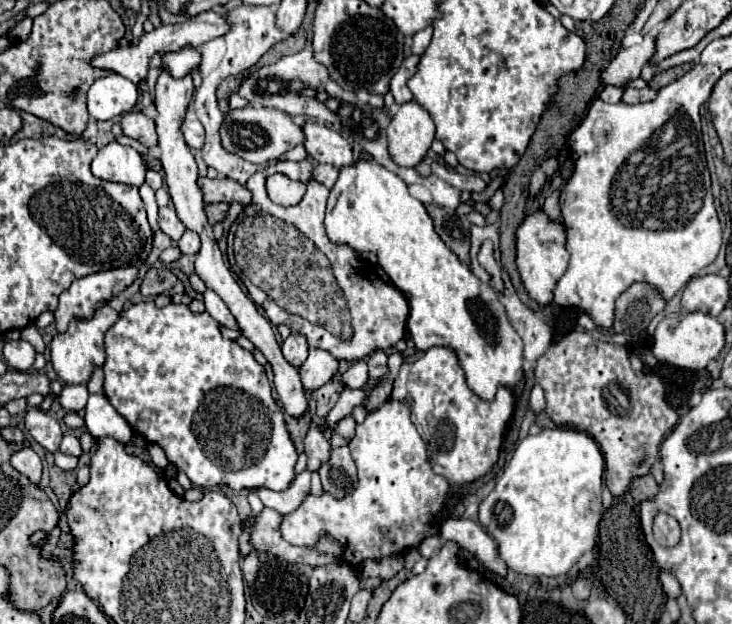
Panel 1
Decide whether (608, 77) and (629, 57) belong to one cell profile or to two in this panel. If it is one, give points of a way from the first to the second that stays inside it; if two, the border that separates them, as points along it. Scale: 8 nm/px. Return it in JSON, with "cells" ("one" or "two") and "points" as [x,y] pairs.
{"cells":"one","points":[[623,72]]}

